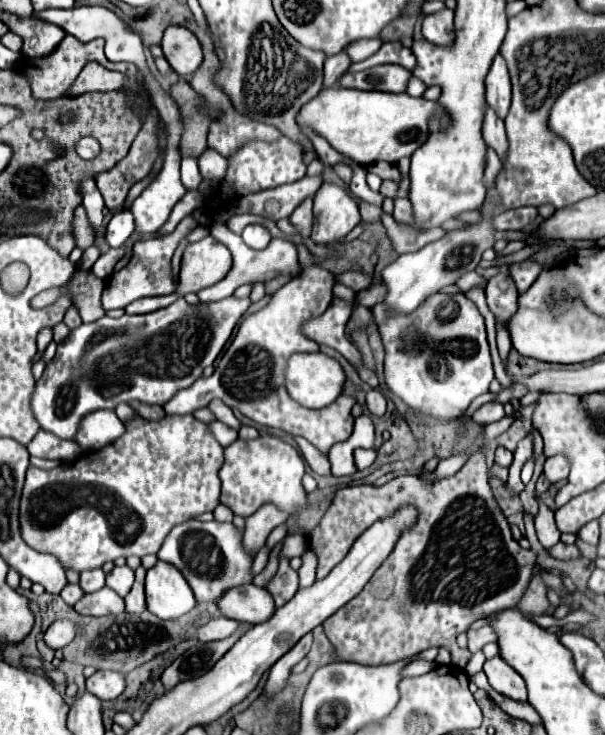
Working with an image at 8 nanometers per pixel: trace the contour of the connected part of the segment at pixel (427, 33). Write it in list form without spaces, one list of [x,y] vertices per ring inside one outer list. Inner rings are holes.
[[[445,8],[437,14],[431,14],[431,16],[425,16],[425,22],[423,22],[423,36],[433,42],[433,44],[439,44],[439,46],[447,46],[453,42],[455,38],[455,30],[453,30],[453,10]]]

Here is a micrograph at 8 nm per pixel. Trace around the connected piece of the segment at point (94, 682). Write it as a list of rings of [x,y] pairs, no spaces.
[[[97,670],[91,678],[87,678],[87,690],[101,700],[115,700],[123,694],[125,686],[125,676],[113,670]]]

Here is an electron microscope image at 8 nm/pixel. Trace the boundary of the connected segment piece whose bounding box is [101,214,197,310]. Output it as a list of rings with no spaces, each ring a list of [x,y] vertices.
[[[189,214],[185,216],[173,234],[167,234],[163,238],[151,238],[151,240],[139,240],[133,246],[133,256],[129,260],[127,266],[123,266],[119,272],[113,272],[107,280],[105,280],[105,288],[103,288],[103,308],[105,310],[113,310],[113,308],[125,308],[127,304],[131,304],[137,298],[145,298],[145,296],[163,296],[163,294],[171,294],[175,290],[173,284],[173,276],[171,276],[171,256],[177,250],[179,242],[197,226],[197,220]]]

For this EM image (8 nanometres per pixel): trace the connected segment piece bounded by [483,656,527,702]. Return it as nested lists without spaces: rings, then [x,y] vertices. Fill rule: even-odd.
[[[499,656],[491,658],[485,662],[483,672],[489,678],[489,684],[503,696],[517,700],[517,702],[527,702],[527,688],[523,684],[523,678]]]

